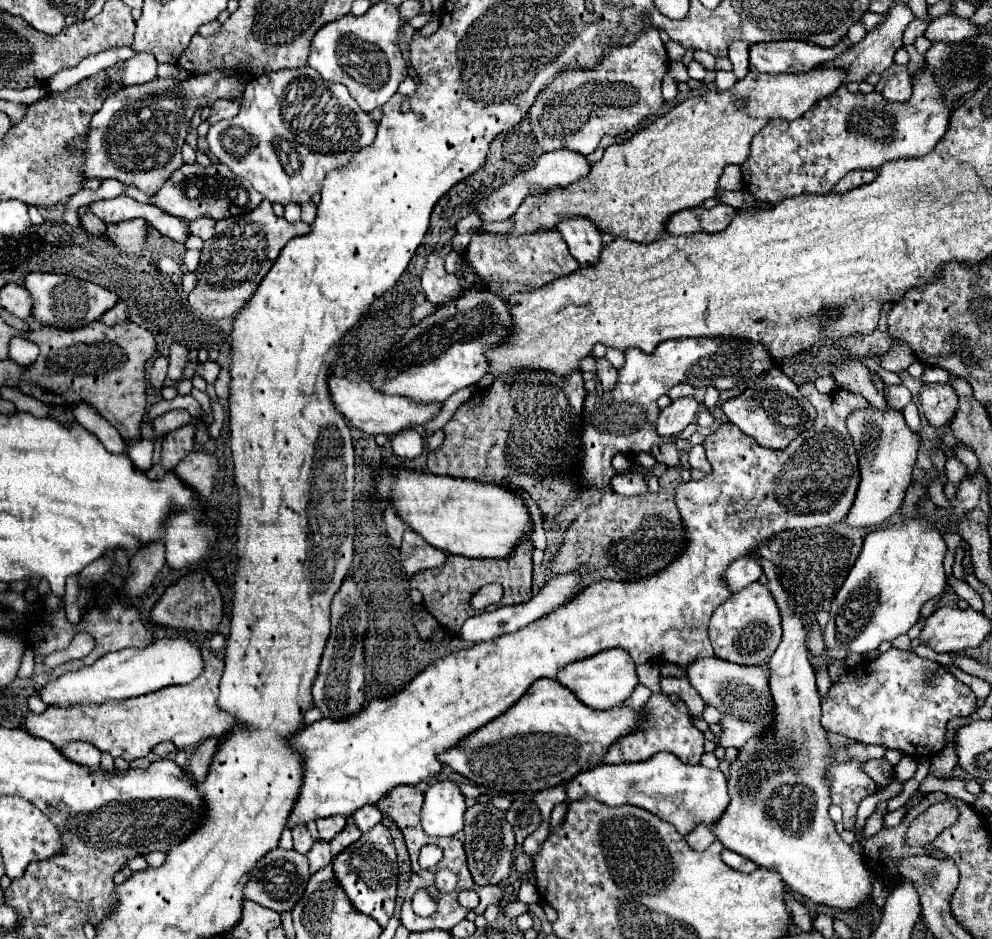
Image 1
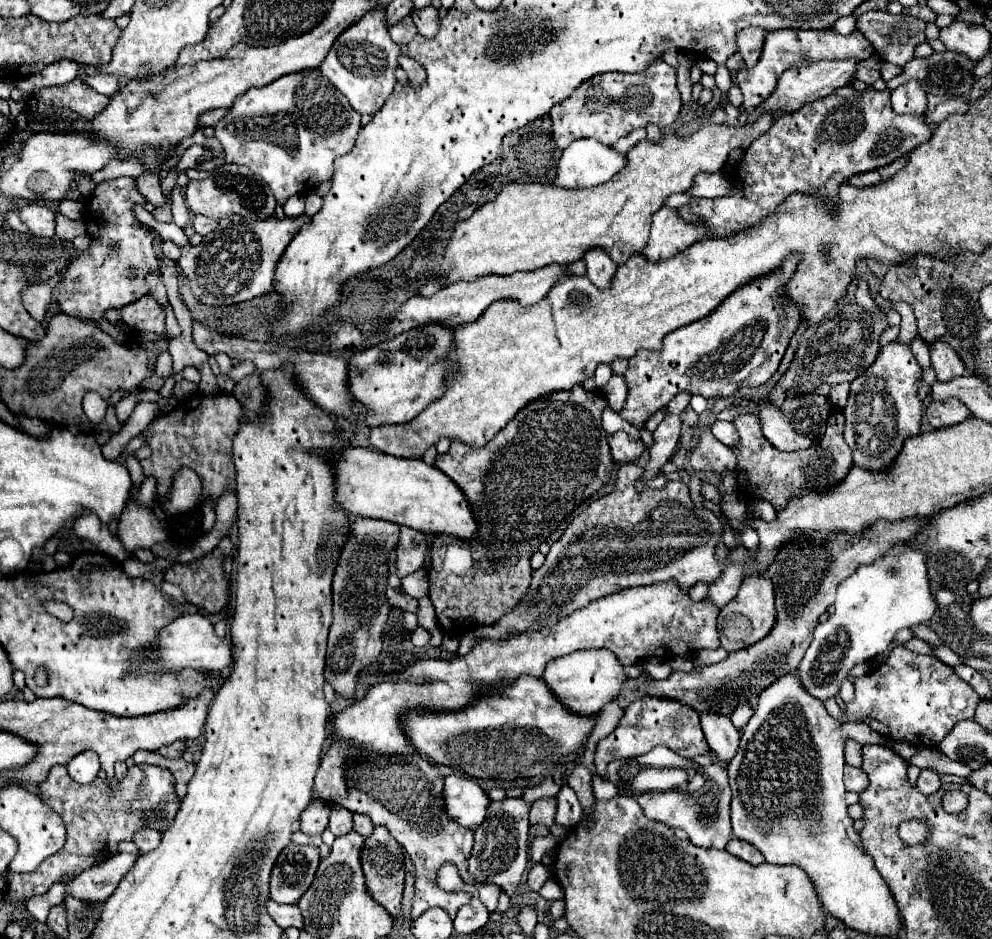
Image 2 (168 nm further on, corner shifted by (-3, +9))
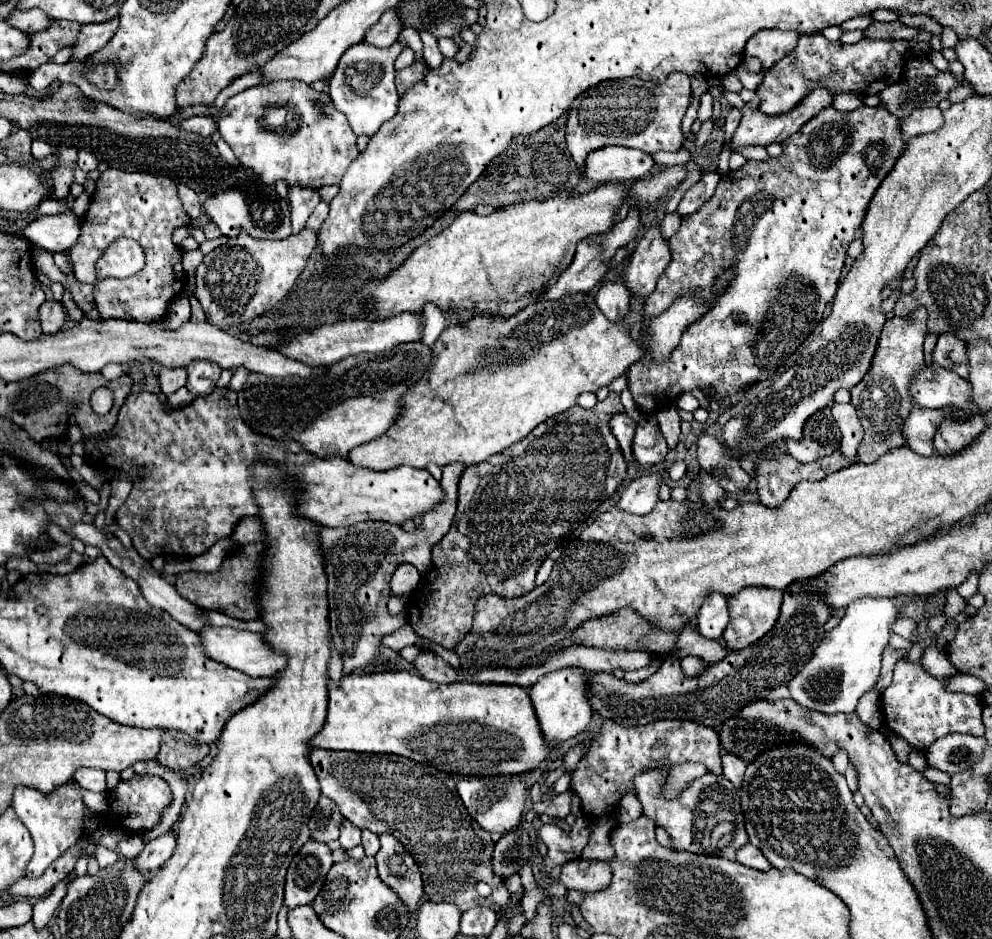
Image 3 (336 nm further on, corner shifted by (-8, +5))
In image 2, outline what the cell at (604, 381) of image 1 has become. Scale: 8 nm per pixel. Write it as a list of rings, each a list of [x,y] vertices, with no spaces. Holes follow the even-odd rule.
[[[613,374],[611,380],[605,384],[603,388],[603,396],[605,400],[609,402],[609,406],[619,412],[625,404],[625,396],[627,396],[627,384],[625,384],[625,378],[619,376],[619,374]]]

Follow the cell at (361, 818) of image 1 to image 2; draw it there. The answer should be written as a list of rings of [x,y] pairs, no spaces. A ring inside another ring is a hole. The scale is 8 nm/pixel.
[[[355,814],[355,816],[353,816],[353,824],[355,824],[353,828],[359,830],[361,836],[369,836],[369,834],[373,832],[373,822],[371,822],[371,818],[365,816],[365,814]]]

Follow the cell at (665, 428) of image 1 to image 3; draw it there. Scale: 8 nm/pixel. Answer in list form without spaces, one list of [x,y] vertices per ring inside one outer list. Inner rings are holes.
[[[656,474],[634,478],[628,484],[628,488],[622,492],[618,500],[618,508],[634,516],[650,514],[658,502],[658,486],[660,486],[660,478]]]

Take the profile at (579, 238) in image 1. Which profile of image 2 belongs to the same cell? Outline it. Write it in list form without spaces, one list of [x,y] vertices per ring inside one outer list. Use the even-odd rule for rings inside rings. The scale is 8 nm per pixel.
[[[591,248],[583,254],[583,260],[587,264],[587,276],[593,280],[597,288],[607,288],[611,284],[611,276],[615,274],[617,264],[609,258],[609,254],[603,248]]]

